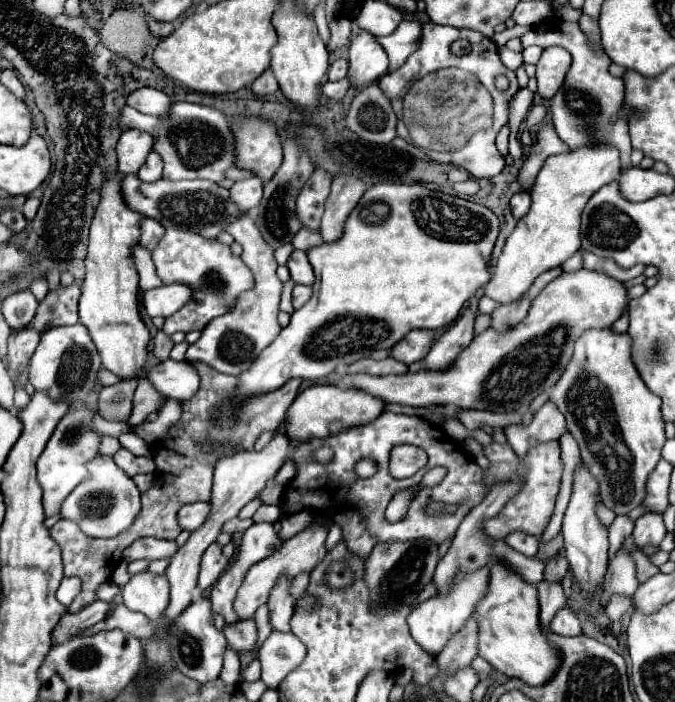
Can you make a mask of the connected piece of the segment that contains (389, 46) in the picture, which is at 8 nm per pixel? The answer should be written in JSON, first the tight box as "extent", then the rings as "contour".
{"extent":[377,19,423,73],"contour":[[[411,19],[411,21],[403,21],[395,33],[391,33],[387,37],[377,37],[389,55],[387,73],[393,73],[395,69],[399,69],[407,61],[407,57],[419,49],[421,31],[423,31],[423,23],[417,19]]]}

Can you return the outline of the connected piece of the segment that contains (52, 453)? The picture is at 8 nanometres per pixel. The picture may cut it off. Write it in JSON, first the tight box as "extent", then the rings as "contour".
{"extent":[37,405,101,517],"contour":[[[79,405],[73,411],[69,411],[55,427],[45,451],[39,457],[37,463],[37,481],[43,489],[43,509],[45,517],[57,515],[61,509],[61,503],[65,497],[89,477],[87,463],[99,455],[101,435],[91,429],[91,421],[95,419],[95,411],[89,405]]]}

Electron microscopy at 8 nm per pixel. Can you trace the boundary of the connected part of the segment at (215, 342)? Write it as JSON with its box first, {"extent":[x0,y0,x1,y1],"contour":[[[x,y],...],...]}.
{"extent":[185,213,283,375],"contour":[[[243,213],[243,217],[233,221],[233,225],[229,225],[227,233],[233,235],[233,239],[243,247],[241,261],[251,269],[251,273],[255,277],[255,285],[253,285],[253,289],[243,291],[237,297],[231,311],[209,321],[209,325],[201,331],[199,341],[189,345],[185,359],[191,363],[201,361],[219,373],[239,375],[241,371],[249,369],[249,365],[255,361],[255,357],[281,331],[281,325],[277,321],[277,313],[279,313],[279,297],[281,297],[283,283],[275,275],[277,261],[273,257],[273,249],[269,249],[269,245],[265,245],[265,241],[261,241],[261,233],[253,225],[253,217],[249,213]]]}

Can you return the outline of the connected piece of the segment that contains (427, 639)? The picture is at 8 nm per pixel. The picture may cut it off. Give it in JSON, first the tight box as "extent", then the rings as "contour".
{"extent":[407,567,489,655],"contour":[[[479,567],[471,573],[461,573],[445,595],[435,595],[435,597],[419,603],[409,613],[407,623],[409,623],[413,639],[431,655],[441,653],[441,649],[445,647],[449,637],[453,637],[453,633],[457,633],[457,629],[465,623],[465,619],[469,619],[469,615],[473,613],[473,609],[481,601],[481,597],[485,597],[487,587],[489,587],[489,569],[487,567]]]}

